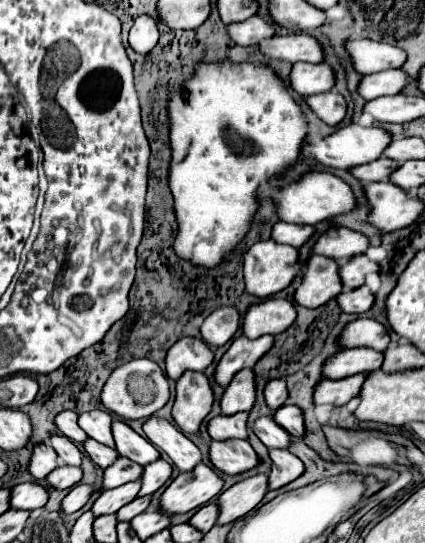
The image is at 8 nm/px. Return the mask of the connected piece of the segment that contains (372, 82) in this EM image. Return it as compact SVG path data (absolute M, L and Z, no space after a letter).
M389 69L365 75L357 87L357 93L365 101L371 101L383 95L397 95L405 85L407 85L407 75L401 69Z

